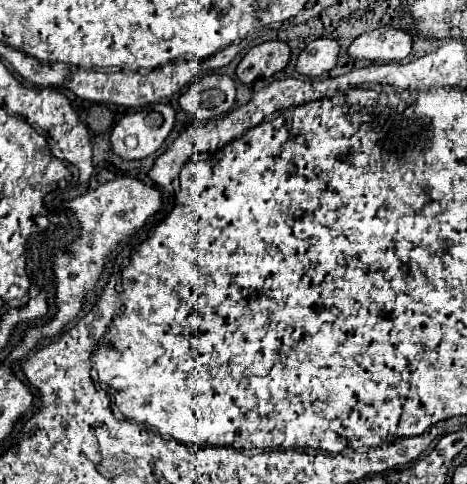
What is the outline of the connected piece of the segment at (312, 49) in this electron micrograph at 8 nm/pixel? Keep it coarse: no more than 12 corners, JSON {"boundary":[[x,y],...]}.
{"boundary":[[319,38],[301,50],[295,70],[323,76],[335,62],[339,42]]}

